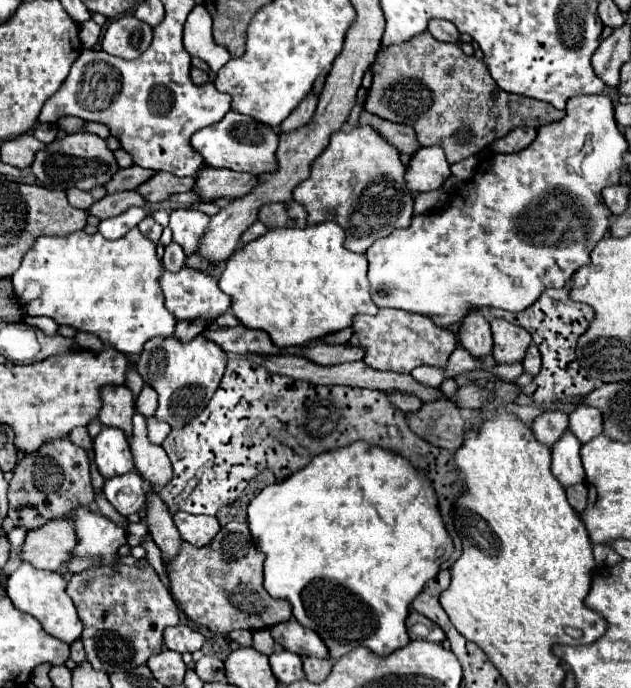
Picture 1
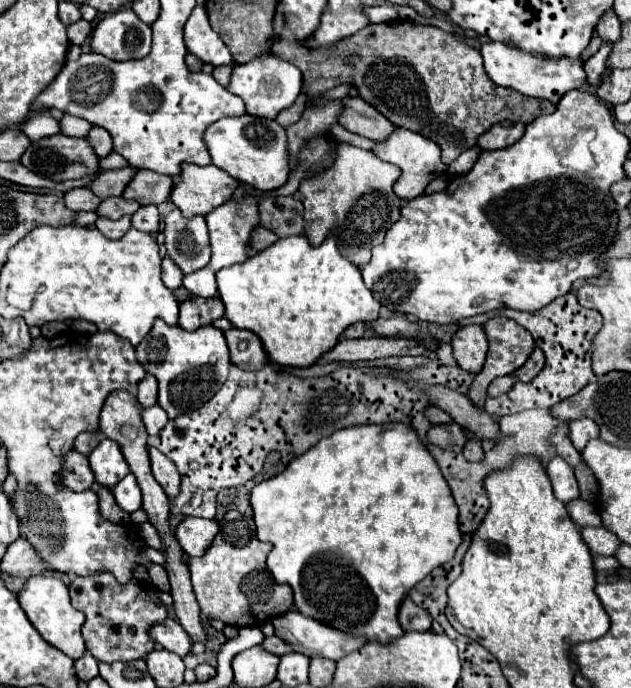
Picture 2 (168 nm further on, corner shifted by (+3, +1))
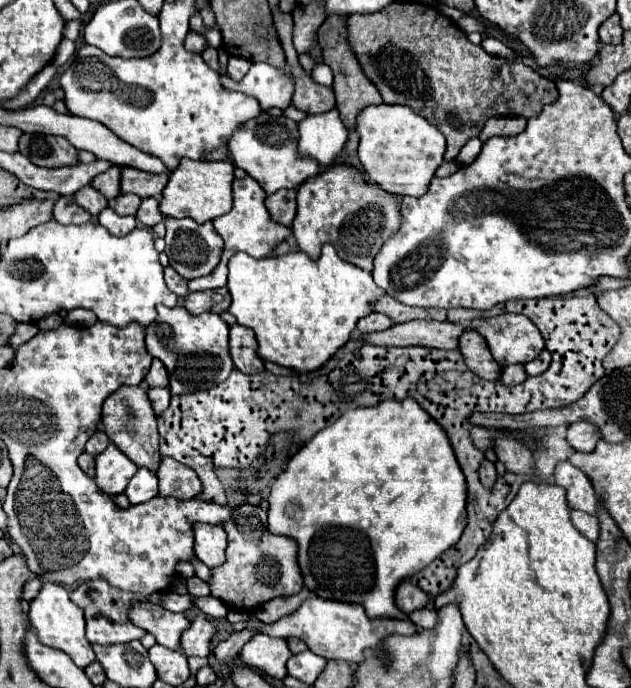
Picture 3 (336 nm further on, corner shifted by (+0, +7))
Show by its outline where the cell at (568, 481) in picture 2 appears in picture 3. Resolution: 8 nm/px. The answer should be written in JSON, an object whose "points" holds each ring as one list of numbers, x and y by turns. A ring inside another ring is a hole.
{"points":[[566,460,566,462,560,462,556,466,554,480,558,486,562,486,566,490,566,500,568,500,570,508,596,516,598,498,596,498,592,484,586,480,584,472,580,472,576,466,572,466]]}

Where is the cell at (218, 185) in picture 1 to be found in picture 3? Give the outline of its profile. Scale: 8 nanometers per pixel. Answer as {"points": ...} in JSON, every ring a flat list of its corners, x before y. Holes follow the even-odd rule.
{"points":[[182,158,178,168,170,174,170,180,162,192,160,212,168,218,192,218,198,224,214,220,232,208,232,180,234,166,230,160,224,162,204,162]]}

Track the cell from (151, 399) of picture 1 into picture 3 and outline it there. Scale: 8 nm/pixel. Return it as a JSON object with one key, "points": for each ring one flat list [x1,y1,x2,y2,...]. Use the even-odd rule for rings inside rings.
{"points":[[154,360,148,374,146,374,146,382,150,388,154,386,168,386,168,372,166,366,160,360]]}

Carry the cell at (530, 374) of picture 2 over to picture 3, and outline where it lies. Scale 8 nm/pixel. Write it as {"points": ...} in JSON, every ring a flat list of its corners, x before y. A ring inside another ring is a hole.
{"points":[[542,350,542,354,540,354,536,360,524,364,528,376,538,376,538,374,542,374,548,366,550,366,550,352,548,352,548,350]]}

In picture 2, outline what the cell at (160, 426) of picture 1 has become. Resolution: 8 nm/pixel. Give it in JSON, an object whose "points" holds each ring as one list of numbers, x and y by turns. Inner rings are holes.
{"points":[[159,404,143,410,143,424,147,428,149,436,157,436,161,432,161,428,167,424,167,414,163,412,163,408,159,408]]}

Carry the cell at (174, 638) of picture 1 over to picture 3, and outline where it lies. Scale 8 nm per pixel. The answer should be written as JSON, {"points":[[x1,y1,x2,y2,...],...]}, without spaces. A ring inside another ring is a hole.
{"points":[[146,600,134,602,128,618,134,626,150,632,158,644,170,650,180,650,180,636,190,626,190,620,184,614,174,614,160,604]]}

